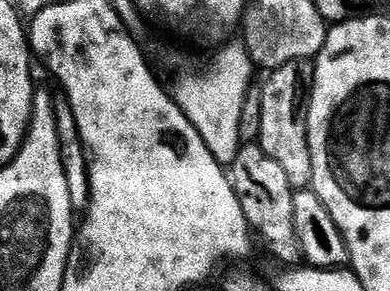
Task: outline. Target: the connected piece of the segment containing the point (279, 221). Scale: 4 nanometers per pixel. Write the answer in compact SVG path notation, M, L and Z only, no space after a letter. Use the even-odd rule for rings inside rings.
M254 142L243 143L230 163L230 177L235 191L242 191L240 199L247 225L262 234L271 254L278 260L292 266L301 261L301 248L294 224L294 189L287 172L272 159L261 145Z

